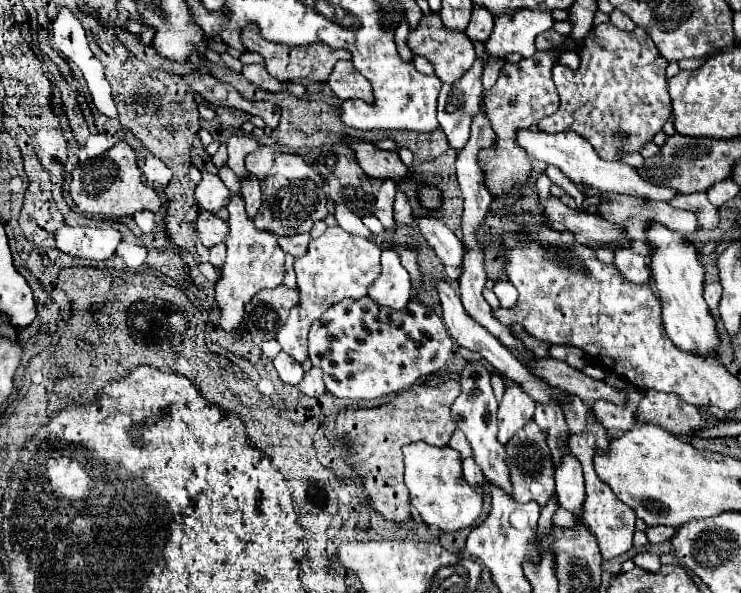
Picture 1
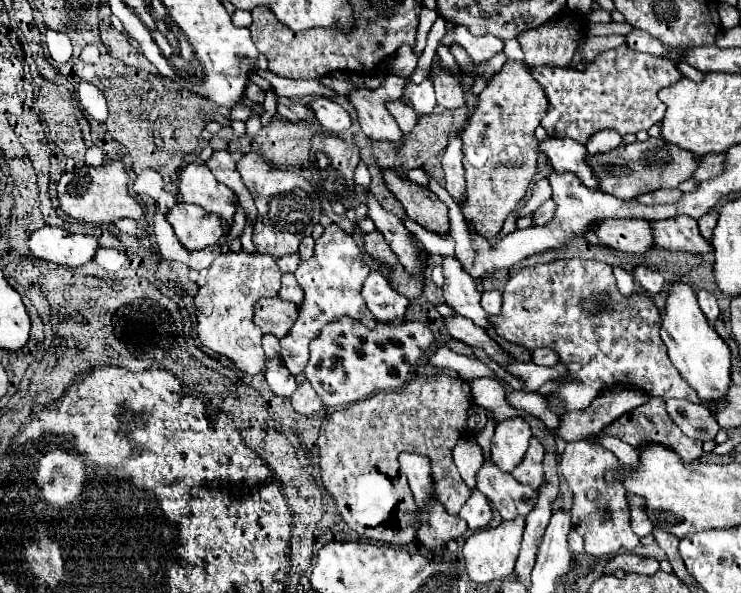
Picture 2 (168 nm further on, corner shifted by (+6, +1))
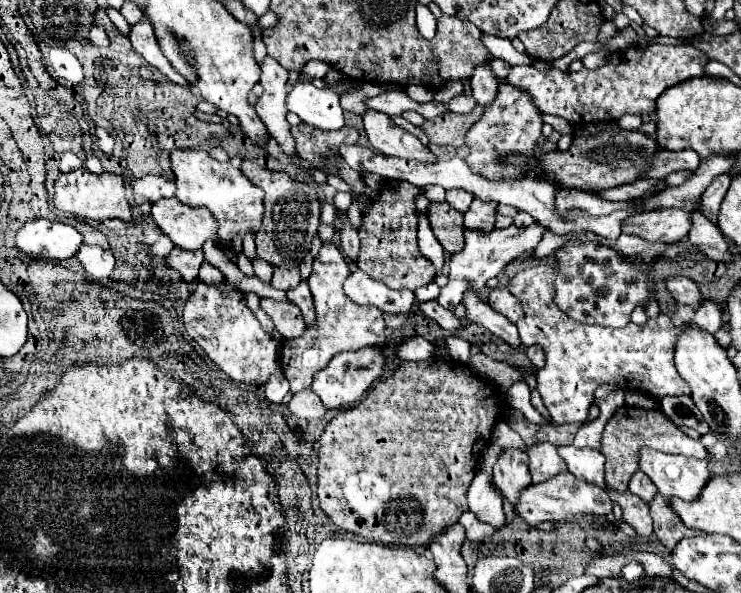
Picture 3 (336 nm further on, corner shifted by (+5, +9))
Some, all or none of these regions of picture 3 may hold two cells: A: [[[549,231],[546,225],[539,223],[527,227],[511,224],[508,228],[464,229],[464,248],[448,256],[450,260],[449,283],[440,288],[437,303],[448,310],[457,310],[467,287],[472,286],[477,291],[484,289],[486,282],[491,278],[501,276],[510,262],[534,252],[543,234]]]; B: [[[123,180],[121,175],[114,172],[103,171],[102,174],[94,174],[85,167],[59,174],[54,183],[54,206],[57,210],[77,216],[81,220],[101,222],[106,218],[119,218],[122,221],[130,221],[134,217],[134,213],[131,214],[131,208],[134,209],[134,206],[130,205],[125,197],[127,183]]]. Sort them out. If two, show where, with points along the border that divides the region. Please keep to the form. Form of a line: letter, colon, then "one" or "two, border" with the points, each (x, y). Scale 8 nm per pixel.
A: one
B: one

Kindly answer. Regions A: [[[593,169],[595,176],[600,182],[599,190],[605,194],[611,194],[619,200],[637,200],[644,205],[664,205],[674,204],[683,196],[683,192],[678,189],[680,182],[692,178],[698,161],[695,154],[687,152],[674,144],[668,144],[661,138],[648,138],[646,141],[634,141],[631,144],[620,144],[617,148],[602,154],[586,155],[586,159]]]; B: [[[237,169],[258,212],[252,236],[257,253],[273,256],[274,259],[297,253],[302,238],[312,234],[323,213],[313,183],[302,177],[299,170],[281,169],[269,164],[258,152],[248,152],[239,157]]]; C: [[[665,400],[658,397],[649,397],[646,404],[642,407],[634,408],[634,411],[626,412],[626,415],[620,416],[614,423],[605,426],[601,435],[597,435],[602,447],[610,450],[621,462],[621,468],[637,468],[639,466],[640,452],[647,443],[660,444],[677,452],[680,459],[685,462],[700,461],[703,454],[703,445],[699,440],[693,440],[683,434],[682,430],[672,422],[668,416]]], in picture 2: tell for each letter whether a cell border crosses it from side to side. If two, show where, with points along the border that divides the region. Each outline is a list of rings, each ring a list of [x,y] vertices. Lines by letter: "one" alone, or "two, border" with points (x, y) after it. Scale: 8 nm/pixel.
A: two, border (677, 189), (673, 187), (654, 189), (637, 195), (634, 198)
B: one
C: two, border (601, 435), (614, 435), (638, 449)

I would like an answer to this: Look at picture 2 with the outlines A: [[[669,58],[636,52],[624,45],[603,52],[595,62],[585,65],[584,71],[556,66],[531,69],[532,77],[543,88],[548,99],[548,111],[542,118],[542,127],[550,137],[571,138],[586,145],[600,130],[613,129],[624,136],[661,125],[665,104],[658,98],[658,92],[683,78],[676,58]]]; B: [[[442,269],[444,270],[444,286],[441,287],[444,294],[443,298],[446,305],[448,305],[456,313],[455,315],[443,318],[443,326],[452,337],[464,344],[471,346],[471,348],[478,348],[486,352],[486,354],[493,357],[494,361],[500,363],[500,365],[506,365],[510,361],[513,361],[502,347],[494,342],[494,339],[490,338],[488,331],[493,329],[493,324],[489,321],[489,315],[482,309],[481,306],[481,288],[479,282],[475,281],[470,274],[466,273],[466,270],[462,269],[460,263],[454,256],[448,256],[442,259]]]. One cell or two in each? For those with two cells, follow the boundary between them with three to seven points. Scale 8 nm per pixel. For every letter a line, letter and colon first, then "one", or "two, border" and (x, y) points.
A: one
B: two, border (455, 315), (458, 314), (469, 318), (487, 332)

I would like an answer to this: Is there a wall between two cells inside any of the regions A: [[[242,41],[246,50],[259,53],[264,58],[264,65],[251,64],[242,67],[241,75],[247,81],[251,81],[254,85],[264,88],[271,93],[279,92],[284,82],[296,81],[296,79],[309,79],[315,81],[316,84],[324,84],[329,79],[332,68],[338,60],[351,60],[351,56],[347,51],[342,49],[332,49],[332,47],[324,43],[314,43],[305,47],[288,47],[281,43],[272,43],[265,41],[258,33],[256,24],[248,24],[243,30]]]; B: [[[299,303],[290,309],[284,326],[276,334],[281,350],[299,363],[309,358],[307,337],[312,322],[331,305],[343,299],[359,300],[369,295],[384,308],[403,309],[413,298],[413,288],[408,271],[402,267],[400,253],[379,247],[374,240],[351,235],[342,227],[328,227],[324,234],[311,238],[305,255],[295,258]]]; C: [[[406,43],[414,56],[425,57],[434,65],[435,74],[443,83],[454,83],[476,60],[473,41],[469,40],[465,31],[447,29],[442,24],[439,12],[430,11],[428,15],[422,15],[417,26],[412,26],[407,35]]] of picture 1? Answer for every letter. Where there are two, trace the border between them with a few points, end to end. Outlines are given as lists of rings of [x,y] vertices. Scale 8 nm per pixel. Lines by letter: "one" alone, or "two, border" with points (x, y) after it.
A: two, border (265, 66), (276, 79), (283, 82)
B: two, border (383, 250), (380, 253), (379, 275), (368, 288), (367, 294)
C: one

